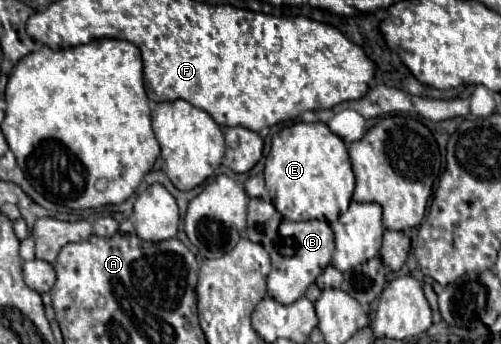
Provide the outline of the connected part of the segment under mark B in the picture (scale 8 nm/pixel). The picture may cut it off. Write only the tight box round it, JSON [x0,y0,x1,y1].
[267,220,335,304]

